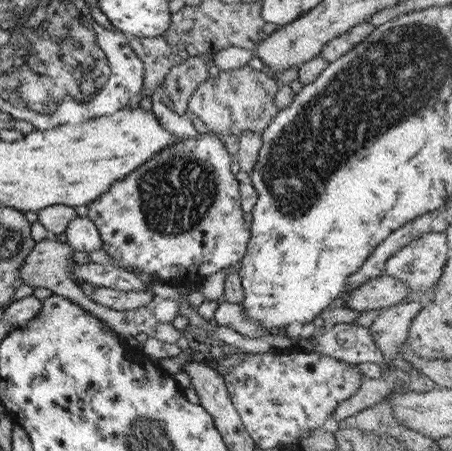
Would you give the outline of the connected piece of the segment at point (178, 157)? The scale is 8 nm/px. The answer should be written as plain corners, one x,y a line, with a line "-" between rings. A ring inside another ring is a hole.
198,133
195,138
181,138
167,149
155,153
145,164
139,165
131,174
114,182
111,188
89,204
89,219
98,228
102,238
102,248
106,255
121,268
135,273
146,285
153,286
157,281
167,282
173,278
188,278
192,283
198,283
202,278
215,274
240,262
246,253
250,239
250,226
245,222
242,211
242,198
240,195
241,182
231,171
232,157
225,148
224,137
218,133

